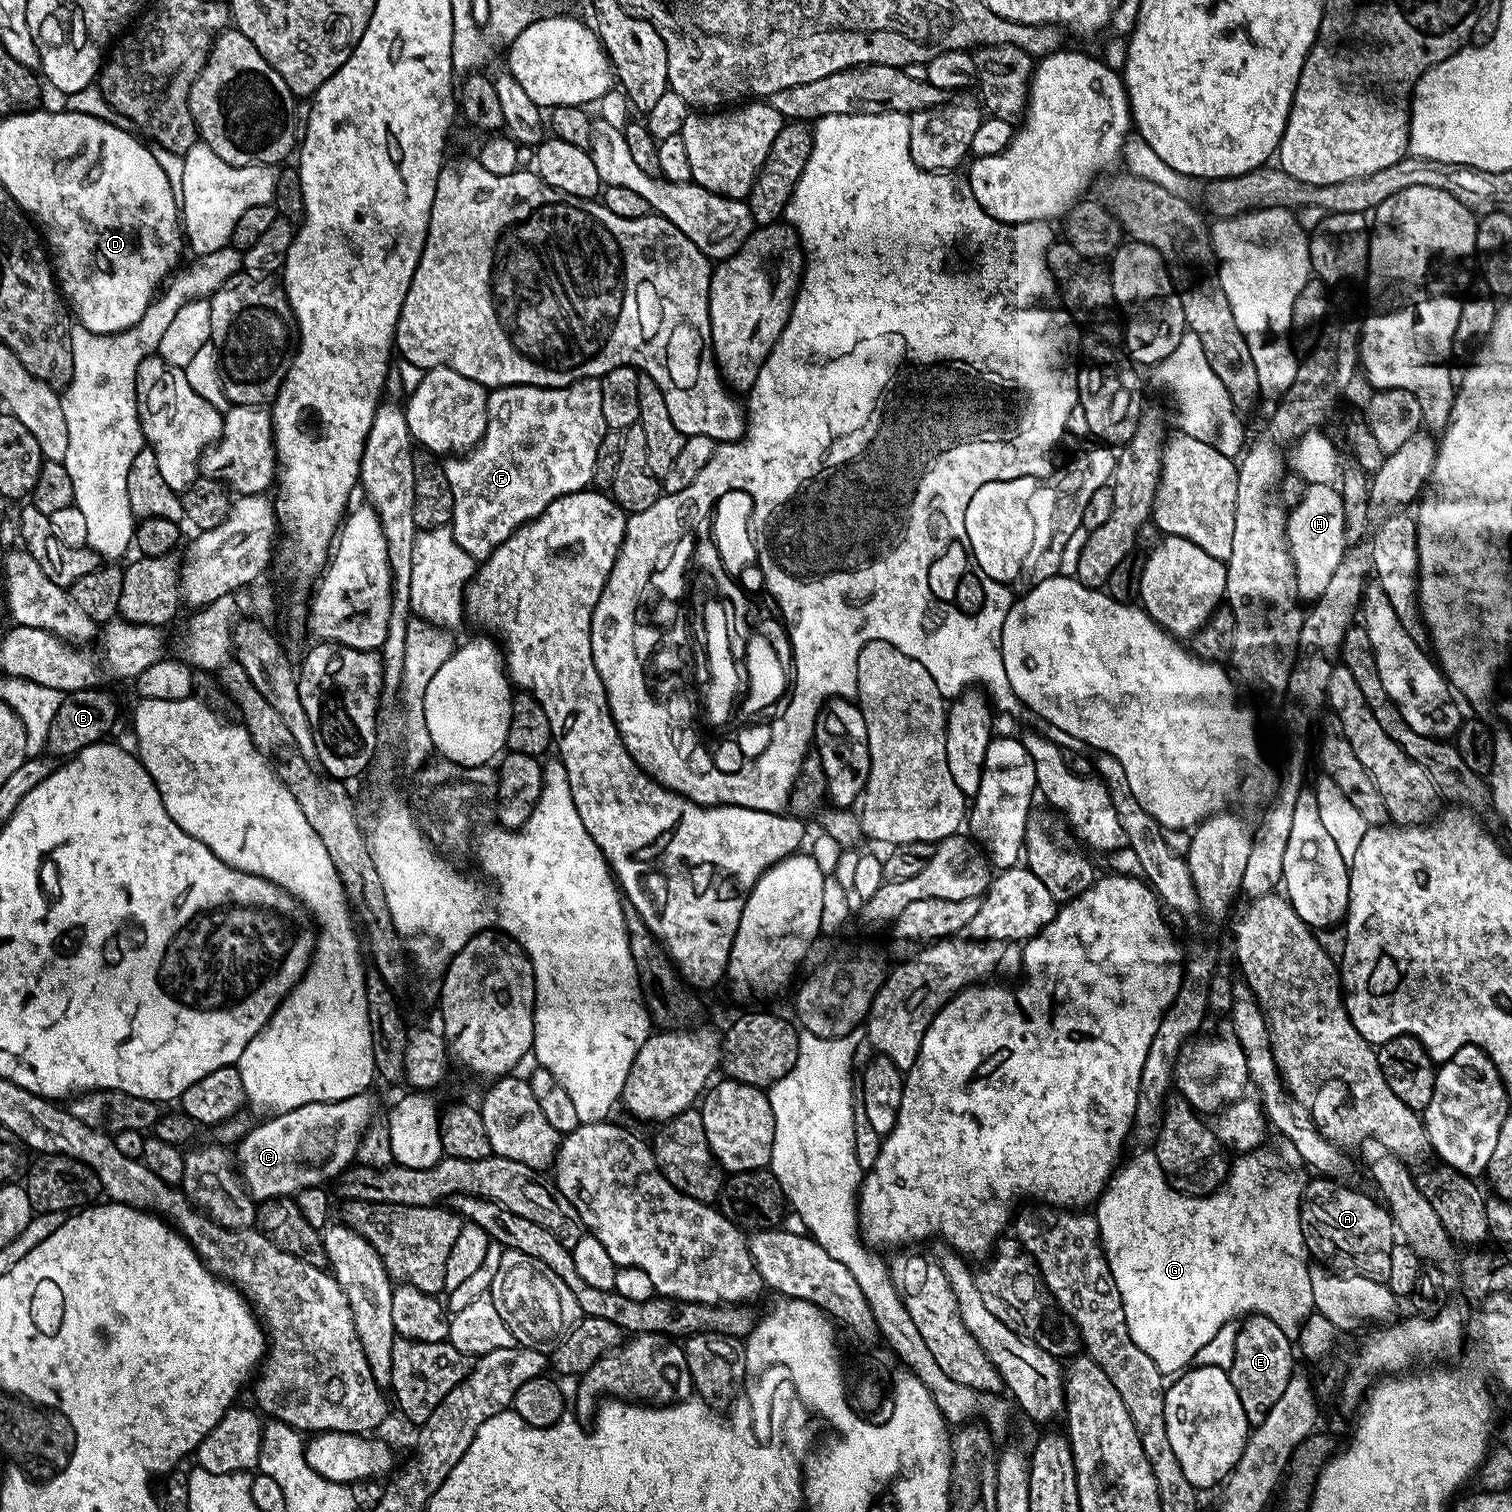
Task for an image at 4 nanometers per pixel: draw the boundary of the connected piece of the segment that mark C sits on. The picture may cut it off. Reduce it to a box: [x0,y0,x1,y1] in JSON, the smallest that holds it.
[234,1090,378,1202]

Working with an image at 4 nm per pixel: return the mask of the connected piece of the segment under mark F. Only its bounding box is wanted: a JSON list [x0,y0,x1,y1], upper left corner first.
[443,379,604,562]

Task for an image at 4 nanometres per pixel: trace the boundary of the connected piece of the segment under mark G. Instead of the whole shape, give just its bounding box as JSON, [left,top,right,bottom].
[1094,1142,1314,1374]

